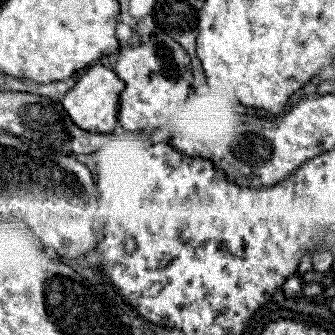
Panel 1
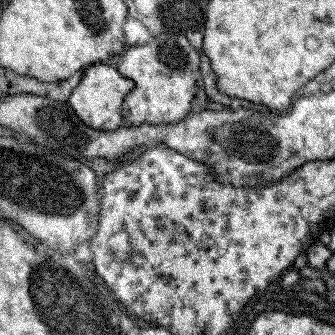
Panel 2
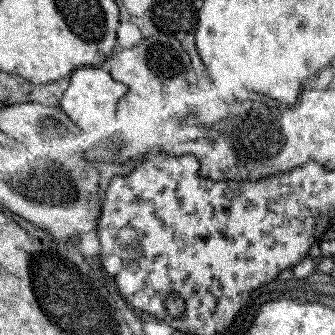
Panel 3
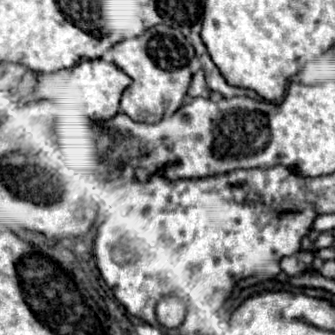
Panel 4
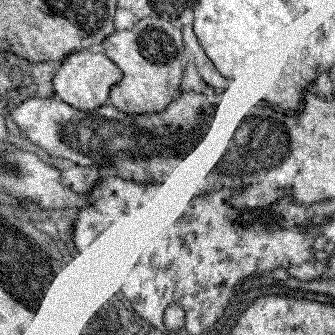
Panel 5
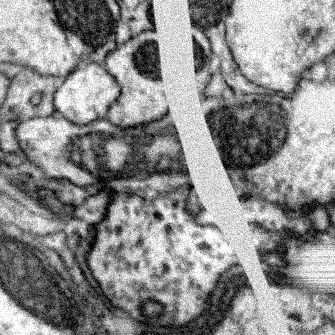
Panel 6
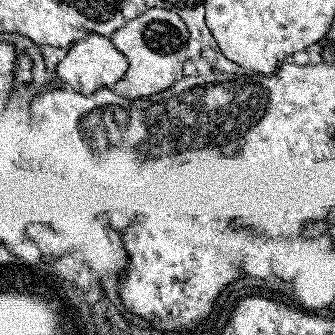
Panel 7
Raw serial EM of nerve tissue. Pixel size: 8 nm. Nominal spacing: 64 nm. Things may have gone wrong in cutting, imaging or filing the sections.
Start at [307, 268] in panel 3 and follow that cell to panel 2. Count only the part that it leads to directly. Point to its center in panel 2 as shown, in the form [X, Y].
[292, 277]

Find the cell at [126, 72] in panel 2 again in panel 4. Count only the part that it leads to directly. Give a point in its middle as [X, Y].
[158, 61]

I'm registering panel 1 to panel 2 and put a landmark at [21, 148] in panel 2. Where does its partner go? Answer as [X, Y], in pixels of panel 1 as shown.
[14, 148]

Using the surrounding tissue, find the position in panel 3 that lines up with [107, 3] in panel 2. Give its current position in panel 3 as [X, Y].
[99, 6]

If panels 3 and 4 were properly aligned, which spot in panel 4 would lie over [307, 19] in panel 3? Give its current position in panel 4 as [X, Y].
[310, 10]

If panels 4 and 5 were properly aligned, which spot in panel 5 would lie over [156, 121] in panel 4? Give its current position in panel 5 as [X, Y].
[148, 115]

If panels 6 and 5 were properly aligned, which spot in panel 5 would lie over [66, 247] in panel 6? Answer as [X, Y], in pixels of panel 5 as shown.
[56, 230]

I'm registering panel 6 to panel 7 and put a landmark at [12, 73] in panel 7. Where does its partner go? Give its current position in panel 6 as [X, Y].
[8, 102]

